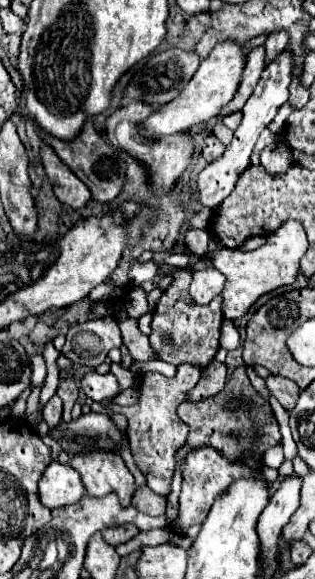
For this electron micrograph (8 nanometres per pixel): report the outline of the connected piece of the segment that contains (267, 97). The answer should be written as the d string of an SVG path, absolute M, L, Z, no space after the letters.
M284 51L276 61L272 61L264 69L264 75L260 75L260 83L254 87L254 93L250 95L250 99L246 101L246 105L242 109L242 115L244 115L242 117L242 123L234 131L234 137L228 143L228 147L222 153L222 157L214 159L212 163L208 163L198 173L198 177L196 177L196 193L198 193L198 201L204 207L214 209L216 205L220 205L226 199L226 195L234 189L238 177L248 169L250 155L252 155L252 149L256 145L258 135L276 117L276 111L280 109L280 105L288 101L288 85L290 85L290 79L292 79L292 55L288 51Z

